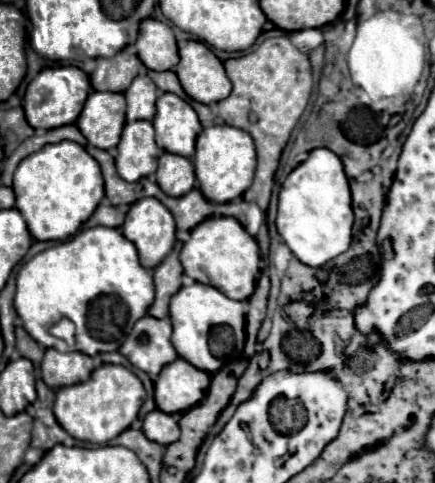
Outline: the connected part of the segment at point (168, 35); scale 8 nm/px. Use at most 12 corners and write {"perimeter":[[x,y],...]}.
{"perimeter":[[157,19],[141,21],[137,55],[147,69],[179,63],[175,35]]}

